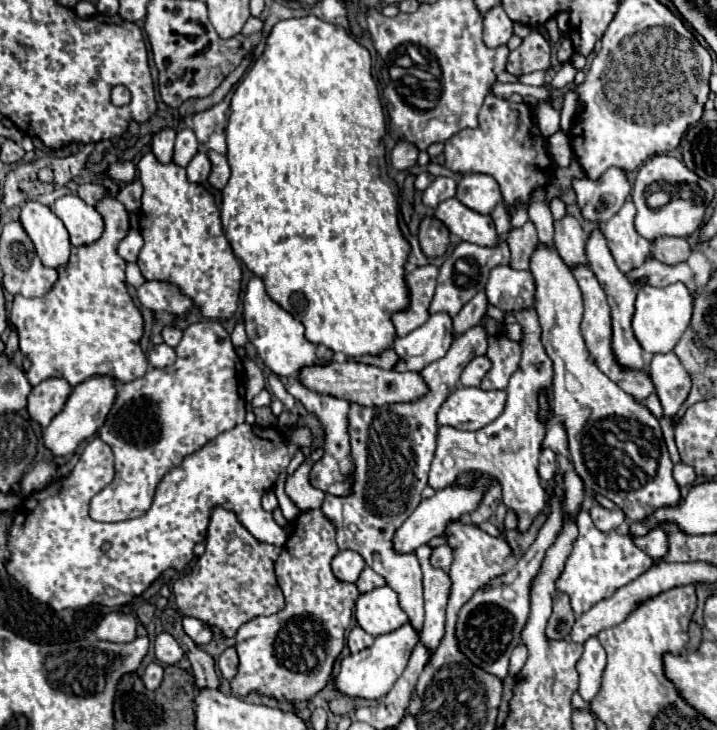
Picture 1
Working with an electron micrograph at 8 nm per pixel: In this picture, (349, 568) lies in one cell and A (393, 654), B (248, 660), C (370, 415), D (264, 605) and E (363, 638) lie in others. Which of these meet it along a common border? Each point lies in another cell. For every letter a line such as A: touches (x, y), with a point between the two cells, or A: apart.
A: apart
B: touches (333, 572)
C: touches (357, 553)
D: apart
E: apart

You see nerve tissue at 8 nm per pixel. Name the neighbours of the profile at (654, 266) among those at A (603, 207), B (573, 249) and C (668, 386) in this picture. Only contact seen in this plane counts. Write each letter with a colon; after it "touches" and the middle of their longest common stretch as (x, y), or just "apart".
A: apart
B: apart
C: apart

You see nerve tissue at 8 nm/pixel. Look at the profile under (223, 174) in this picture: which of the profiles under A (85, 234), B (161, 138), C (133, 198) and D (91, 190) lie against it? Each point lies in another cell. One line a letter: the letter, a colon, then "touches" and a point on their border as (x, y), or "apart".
A: apart
B: apart
C: apart
D: apart

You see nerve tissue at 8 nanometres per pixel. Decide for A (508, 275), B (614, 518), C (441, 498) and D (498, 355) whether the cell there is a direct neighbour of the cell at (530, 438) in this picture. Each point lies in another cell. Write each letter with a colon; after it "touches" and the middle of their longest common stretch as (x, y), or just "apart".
A: touches (523, 309)
B: apart
C: touches (445, 487)
D: touches (517, 365)

